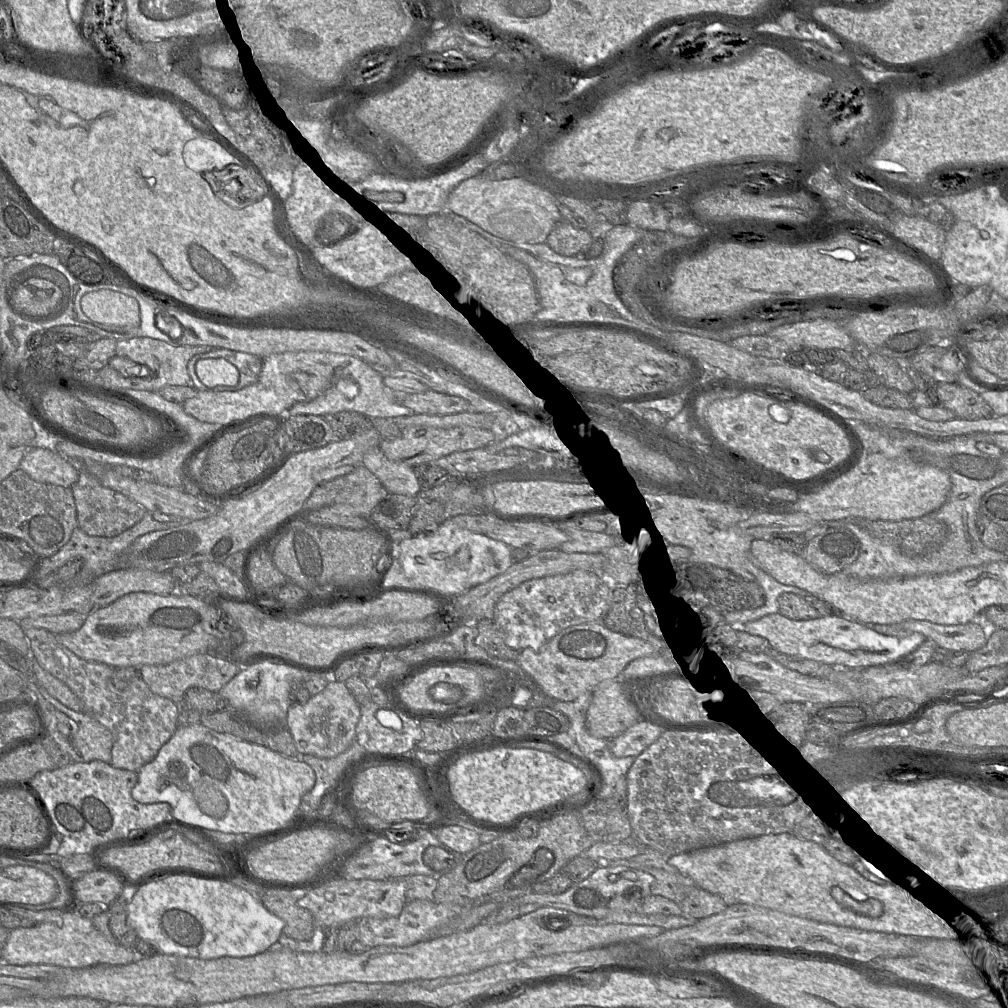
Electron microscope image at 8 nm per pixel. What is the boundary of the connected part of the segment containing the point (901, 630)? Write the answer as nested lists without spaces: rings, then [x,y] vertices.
[[[980,617],[977,621],[971,621],[966,624],[958,625],[941,625],[925,620],[908,620],[891,625],[874,625],[871,627],[879,633],[898,637],[907,637],[913,633],[921,633],[927,637],[927,639],[933,640],[944,649],[970,653],[984,647],[991,635],[991,628],[984,622],[980,623]]]

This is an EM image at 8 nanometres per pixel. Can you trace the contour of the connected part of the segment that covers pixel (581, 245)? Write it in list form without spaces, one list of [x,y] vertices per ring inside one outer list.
[[[567,221],[556,222],[546,240],[551,249],[567,257],[584,254],[592,242],[593,236],[588,230],[576,228]]]

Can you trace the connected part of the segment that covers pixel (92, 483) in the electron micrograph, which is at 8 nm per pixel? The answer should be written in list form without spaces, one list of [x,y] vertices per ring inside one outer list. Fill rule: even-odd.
[[[80,469],[80,476],[71,489],[76,505],[78,527],[90,536],[117,536],[133,527],[147,512],[124,494],[103,486],[99,479],[87,470]]]

